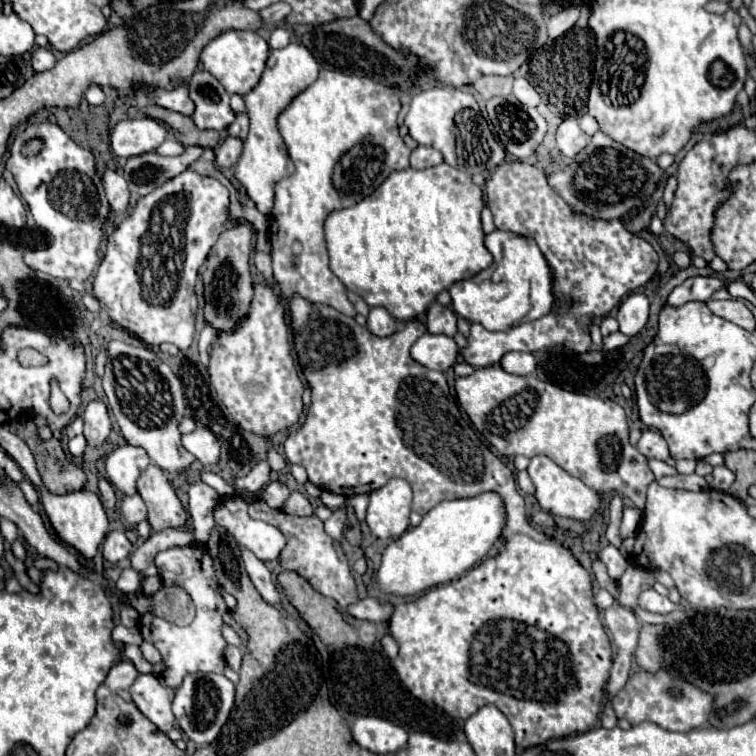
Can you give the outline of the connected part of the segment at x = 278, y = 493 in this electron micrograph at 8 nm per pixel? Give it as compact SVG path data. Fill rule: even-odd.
M275 481L275 483L269 483L265 489L263 489L263 501L269 505L269 507L275 507L279 509L283 505L283 501L287 499L291 491L287 489L287 485Z

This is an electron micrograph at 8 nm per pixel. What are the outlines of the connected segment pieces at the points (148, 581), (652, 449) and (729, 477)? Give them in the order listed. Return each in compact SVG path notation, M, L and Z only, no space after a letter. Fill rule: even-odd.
M153 575L153 577L145 577L145 579L141 581L141 589L143 589L145 595L153 595L153 593L157 593L161 585L163 585L163 583L161 583L161 579L159 579L157 575Z
M645 429L639 443L637 443L637 449L647 457L647 459L661 459L665 461L669 457L669 451L667 451L667 441L663 439L663 435L655 429Z
M725 465L715 467L715 469L713 469L713 483L711 483L711 489L717 489L717 491L727 493L729 487L733 485L733 481L735 481L735 473L733 473L733 471L729 471Z

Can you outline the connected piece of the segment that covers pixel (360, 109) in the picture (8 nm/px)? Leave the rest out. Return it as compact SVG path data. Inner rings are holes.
M321 69L317 81L307 89L303 89L297 97L293 97L293 101L279 113L277 127L287 145L289 157L295 165L293 175L275 183L275 207L271 213L271 227L269 227L271 235L275 235L277 239L273 241L275 245L271 245L271 257L273 257L273 277L281 295L303 297L309 303L321 303L337 309L347 317L355 317L355 309L345 295L345 285L329 269L329 255L323 237L323 221L333 209L351 207L361 199L365 199L367 195L371 195L371 191L375 191L391 175L391 171L399 171L409 165L407 157L411 151L403 143L403 137L399 135L397 113L399 113L399 97L393 89L371 81L369 77L345 75L341 71L329 71L329 69ZM359 143L363 143L363 161L361 161L363 165L353 165L353 163L349 165L341 161L341 157Z

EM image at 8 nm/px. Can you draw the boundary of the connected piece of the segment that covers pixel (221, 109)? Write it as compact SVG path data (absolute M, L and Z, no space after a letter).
M197 69L187 85L189 97L195 103L191 119L199 129L221 131L235 121L235 113L229 107L231 95L207 69Z

